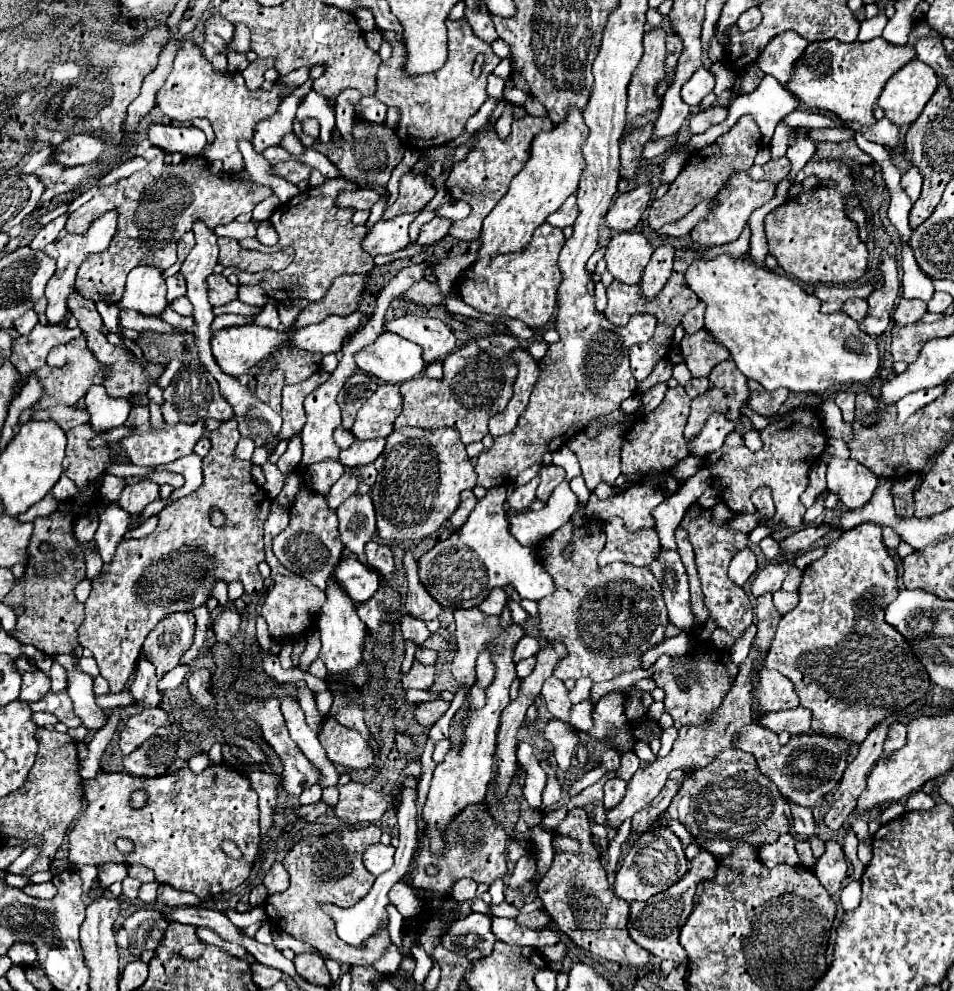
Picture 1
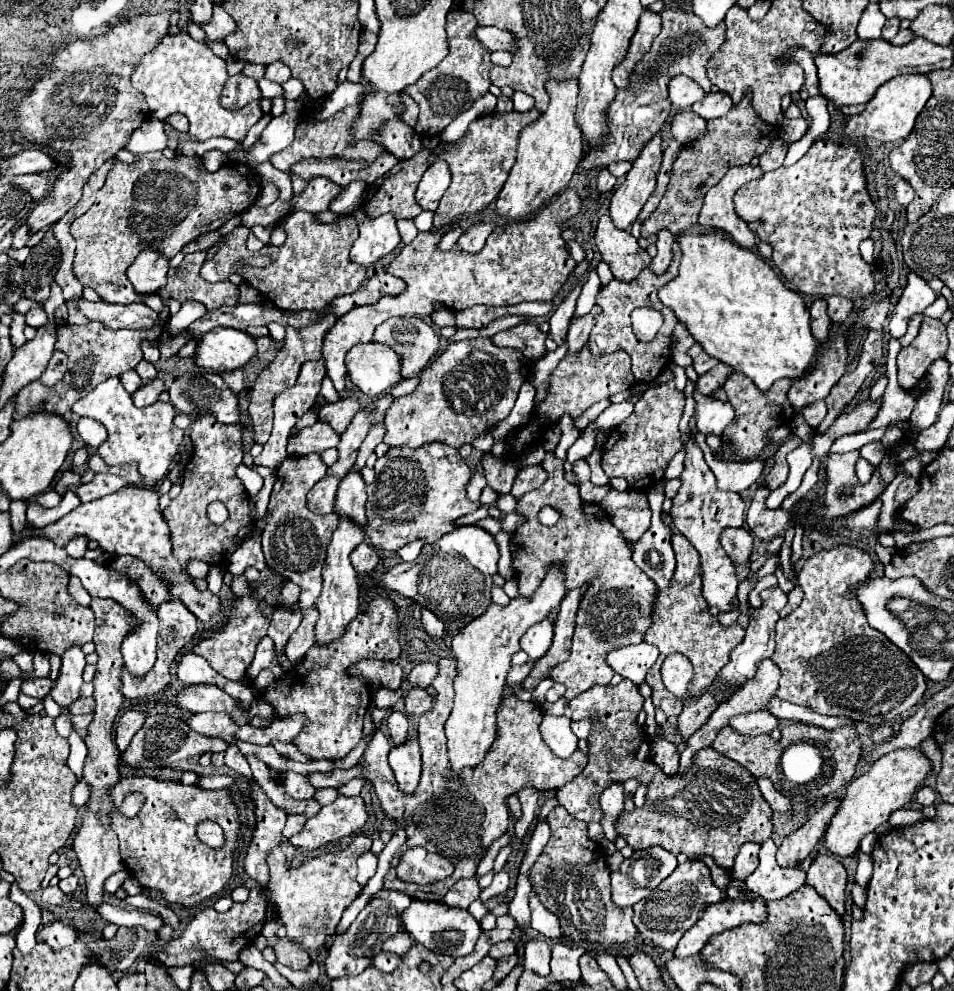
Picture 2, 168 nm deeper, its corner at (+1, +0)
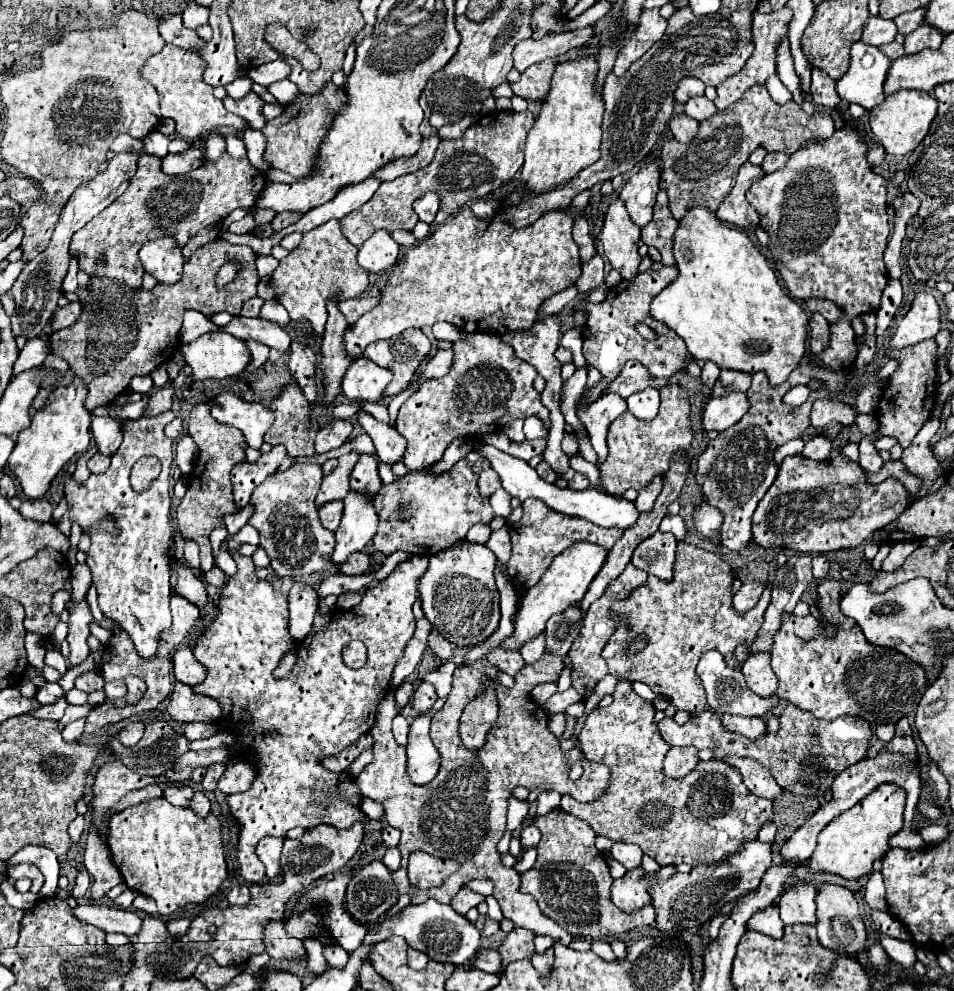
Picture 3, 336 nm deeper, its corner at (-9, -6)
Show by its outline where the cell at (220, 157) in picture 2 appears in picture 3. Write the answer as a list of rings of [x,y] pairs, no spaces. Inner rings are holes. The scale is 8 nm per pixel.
[[[207,135],[205,147],[207,147],[205,155],[207,155],[211,161],[219,159],[221,153],[225,151],[225,139],[223,139],[223,135]]]

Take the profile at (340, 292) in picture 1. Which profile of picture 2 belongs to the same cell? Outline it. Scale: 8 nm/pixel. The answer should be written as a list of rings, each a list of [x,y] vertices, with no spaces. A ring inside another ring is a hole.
[[[323,313],[323,317],[319,317],[319,321],[315,321],[315,325],[307,325],[307,329],[295,329],[289,325],[287,329],[287,335],[285,335],[285,343],[283,347],[279,349],[277,357],[273,363],[269,363],[261,375],[257,377],[255,385],[253,385],[253,391],[251,391],[251,399],[249,399],[249,413],[251,413],[251,419],[253,419],[253,427],[255,427],[255,443],[265,443],[270,437],[273,426],[273,404],[275,397],[295,385],[297,381],[297,375],[299,375],[299,369],[305,361],[317,361],[321,359],[321,343],[323,343],[323,337],[327,333],[327,329],[331,329],[331,325],[335,323],[335,315],[333,313]]]

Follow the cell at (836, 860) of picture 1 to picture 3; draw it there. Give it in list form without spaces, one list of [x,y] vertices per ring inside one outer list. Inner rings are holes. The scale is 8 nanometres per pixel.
[[[823,885],[815,897],[815,903],[817,903],[817,919],[819,919],[817,937],[823,947],[835,951],[837,955],[851,955],[851,957],[865,951],[867,947],[865,923],[859,915],[859,905],[855,901],[855,895],[849,889],[837,885]]]

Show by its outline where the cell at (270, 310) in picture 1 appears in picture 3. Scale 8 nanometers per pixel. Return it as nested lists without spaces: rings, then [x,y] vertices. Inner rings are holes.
[[[247,339],[245,345],[247,345],[249,353],[251,353],[251,363],[249,363],[249,367],[239,375],[239,379],[245,379],[249,373],[253,373],[255,369],[259,369],[259,367],[267,361],[267,357],[269,357],[269,347],[267,347],[267,345],[263,345],[263,343],[259,343],[259,341],[253,341],[253,339]]]

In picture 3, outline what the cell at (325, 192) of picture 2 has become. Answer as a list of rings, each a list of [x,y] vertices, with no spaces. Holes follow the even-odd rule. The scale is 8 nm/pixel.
[[[279,213],[279,215],[275,215],[275,217],[273,217],[271,227],[273,227],[275,231],[281,231],[283,227],[287,227],[287,225],[295,223],[297,219],[301,219],[301,215],[295,215],[295,213]]]

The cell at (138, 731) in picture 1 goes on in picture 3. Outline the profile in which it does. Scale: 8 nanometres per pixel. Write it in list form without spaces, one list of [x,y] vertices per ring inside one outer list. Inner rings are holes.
[[[133,721],[133,723],[127,723],[121,731],[119,731],[119,741],[127,747],[133,747],[139,743],[139,739],[143,737],[143,729],[145,729],[145,723],[141,721]]]

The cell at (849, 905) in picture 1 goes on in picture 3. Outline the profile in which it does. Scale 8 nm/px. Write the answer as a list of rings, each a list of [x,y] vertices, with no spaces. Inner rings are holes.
[[[879,933],[879,943],[883,945],[883,949],[887,951],[887,955],[891,959],[895,959],[907,973],[911,973],[913,965],[915,965],[915,949],[909,941],[899,941],[899,939],[891,939],[883,933]]]

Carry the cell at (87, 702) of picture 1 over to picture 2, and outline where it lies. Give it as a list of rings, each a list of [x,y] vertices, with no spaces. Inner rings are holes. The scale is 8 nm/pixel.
[[[71,647],[61,655],[61,661],[63,661],[61,673],[55,681],[55,687],[51,689],[51,695],[59,705],[67,707],[81,697],[79,689],[83,685],[85,655],[83,655],[81,647]]]

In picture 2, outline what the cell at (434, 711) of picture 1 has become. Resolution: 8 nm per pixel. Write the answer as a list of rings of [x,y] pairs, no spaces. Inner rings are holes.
[[[413,687],[405,695],[405,711],[409,715],[423,715],[431,711],[433,707],[433,697],[423,689],[423,687]]]

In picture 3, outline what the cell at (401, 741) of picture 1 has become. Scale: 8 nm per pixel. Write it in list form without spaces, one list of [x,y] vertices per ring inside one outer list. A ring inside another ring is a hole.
[[[397,715],[393,719],[393,737],[399,745],[407,745],[407,733],[409,733],[409,721],[403,715]]]

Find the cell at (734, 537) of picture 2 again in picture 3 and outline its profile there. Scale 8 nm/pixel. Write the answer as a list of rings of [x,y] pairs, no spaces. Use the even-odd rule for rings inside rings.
[[[867,313],[861,317],[867,325],[865,341],[867,345],[861,349],[857,365],[845,369],[845,371],[829,371],[825,367],[811,367],[809,363],[801,363],[801,367],[795,367],[793,373],[781,387],[769,387],[769,379],[763,371],[753,373],[753,383],[749,387],[749,403],[751,409],[747,411],[745,419],[737,423],[737,427],[729,427],[729,431],[721,431],[717,439],[711,439],[707,443],[707,449],[697,457],[697,473],[695,479],[701,487],[701,495],[713,503],[713,507],[721,507],[721,513],[725,515],[725,523],[721,525],[721,543],[731,551],[741,551],[751,543],[751,515],[761,501],[761,497],[767,493],[767,489],[773,485],[777,477],[777,463],[773,459],[775,449],[789,439],[797,439],[803,435],[803,431],[811,425],[811,407],[813,401],[829,395],[829,391],[837,391],[845,385],[849,371],[861,369],[863,363],[869,363],[875,353],[875,315]],[[811,381],[821,381],[823,387],[819,391],[811,391],[809,399],[801,407],[791,407],[783,403],[783,395],[795,387],[795,385],[809,385]]]

